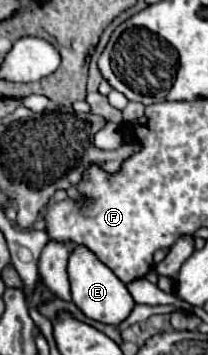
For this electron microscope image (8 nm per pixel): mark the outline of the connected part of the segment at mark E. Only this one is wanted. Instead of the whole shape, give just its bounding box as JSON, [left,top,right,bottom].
[68,245,136,327]

